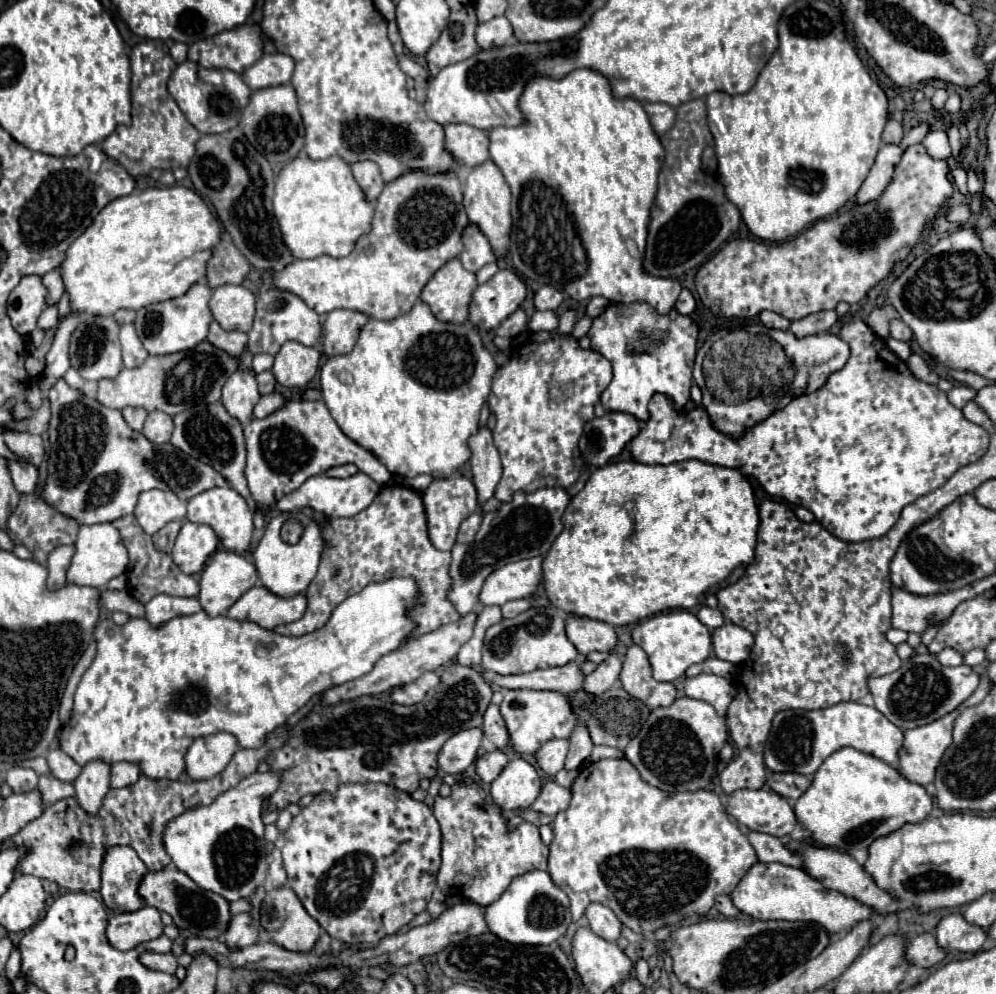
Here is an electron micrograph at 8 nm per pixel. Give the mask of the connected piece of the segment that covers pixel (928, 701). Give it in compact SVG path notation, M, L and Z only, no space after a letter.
M914 654L896 672L868 678L868 688L874 696L876 708L900 730L910 730L930 724L960 706L978 688L978 674L966 664L946 668L934 654Z

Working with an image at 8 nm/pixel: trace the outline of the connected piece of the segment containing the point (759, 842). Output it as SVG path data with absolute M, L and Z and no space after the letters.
M744 830L748 836L748 842L754 846L760 862L780 862L786 866L802 866L802 858L798 854L792 854L784 848L780 838L774 838L770 834L754 834L752 830Z

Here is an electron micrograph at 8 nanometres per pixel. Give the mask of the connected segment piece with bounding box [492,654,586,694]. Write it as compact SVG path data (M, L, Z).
M580 654L574 662L568 662L566 666L558 668L546 668L546 670L534 670L528 674L516 674L516 676L494 676L492 682L502 688L528 688L528 690L556 690L570 694L574 690L580 690L584 684L584 672L582 664L586 662L586 656Z

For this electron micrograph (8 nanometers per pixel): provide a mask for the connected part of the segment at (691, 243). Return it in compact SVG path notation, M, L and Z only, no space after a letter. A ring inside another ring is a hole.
M690 100L676 108L674 126L660 136L666 158L658 176L658 194L650 210L644 272L656 278L676 278L704 264L740 224L738 208L726 198L724 188L714 176L702 172L700 156L712 134L706 122L704 100Z

